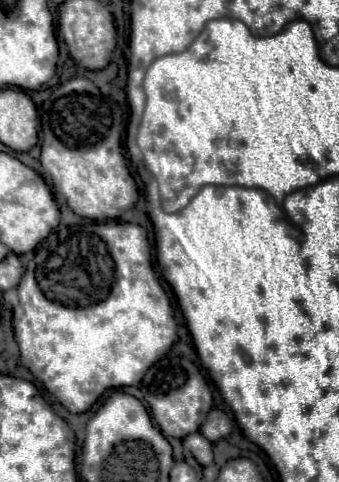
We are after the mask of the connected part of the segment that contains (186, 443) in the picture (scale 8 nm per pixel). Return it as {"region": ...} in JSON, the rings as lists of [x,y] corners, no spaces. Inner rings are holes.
{"region":[[[201,433],[187,435],[183,439],[183,447],[197,459],[199,465],[211,465],[213,463],[213,445]]]}

